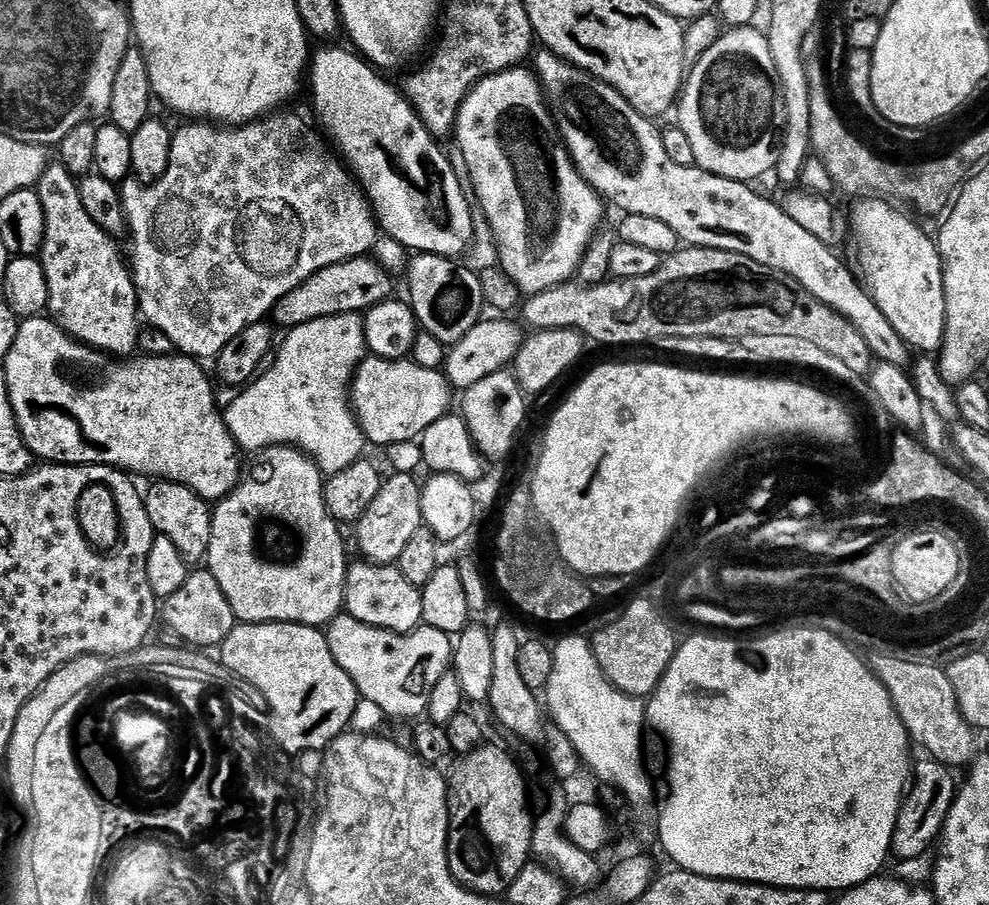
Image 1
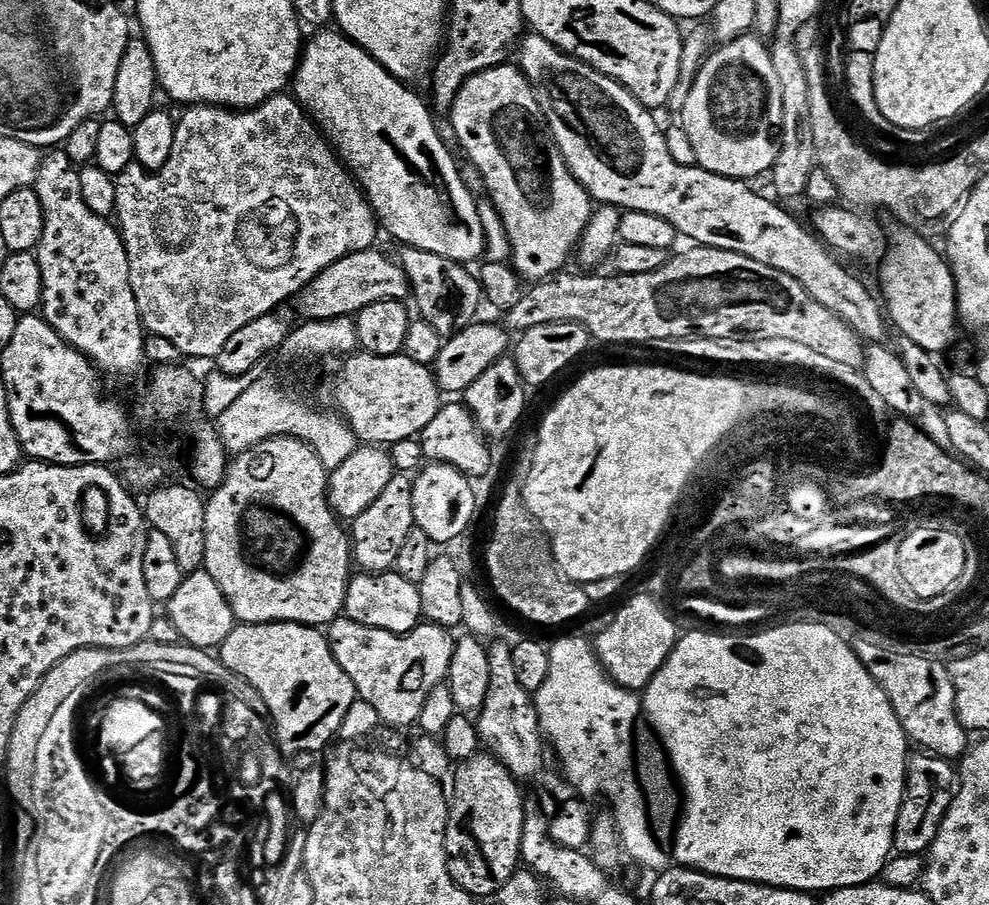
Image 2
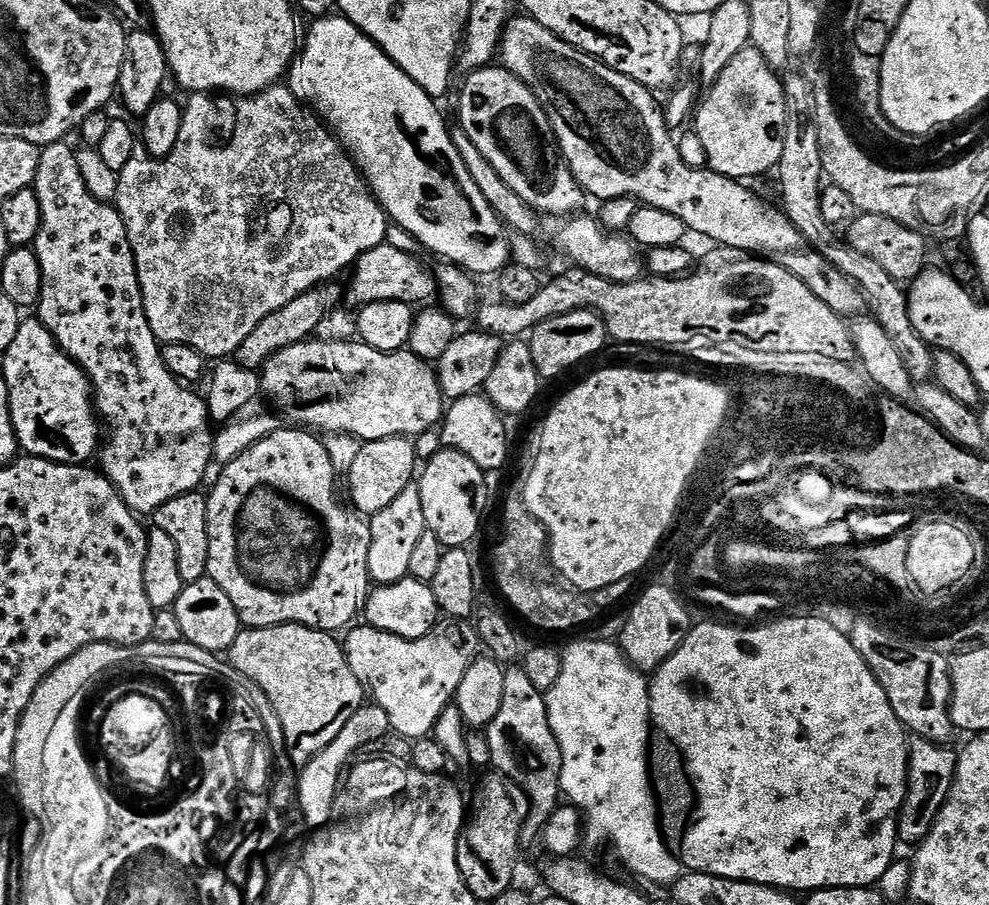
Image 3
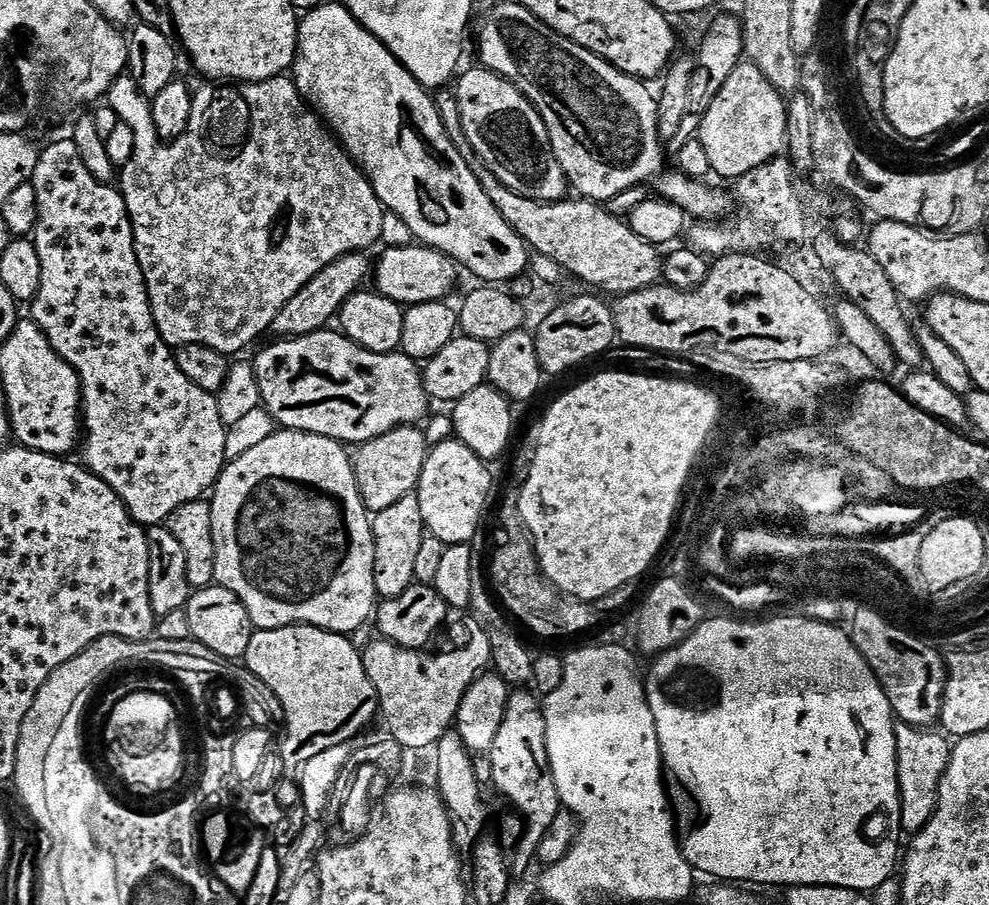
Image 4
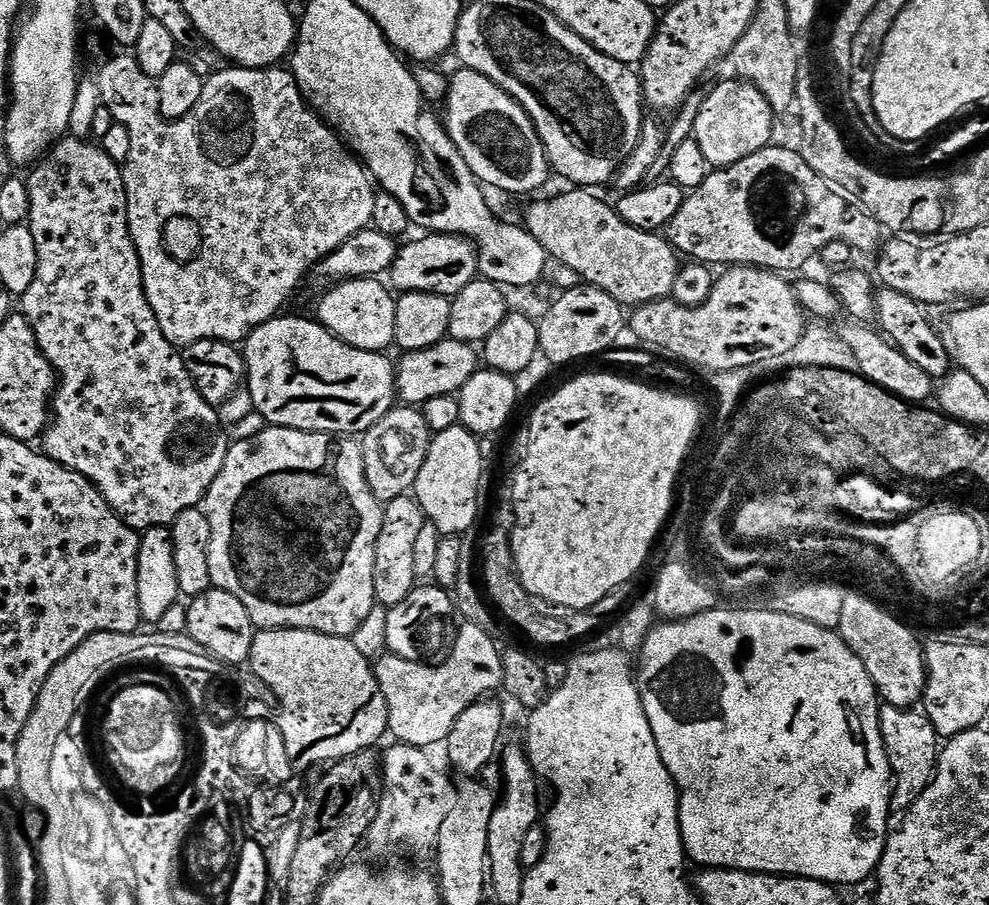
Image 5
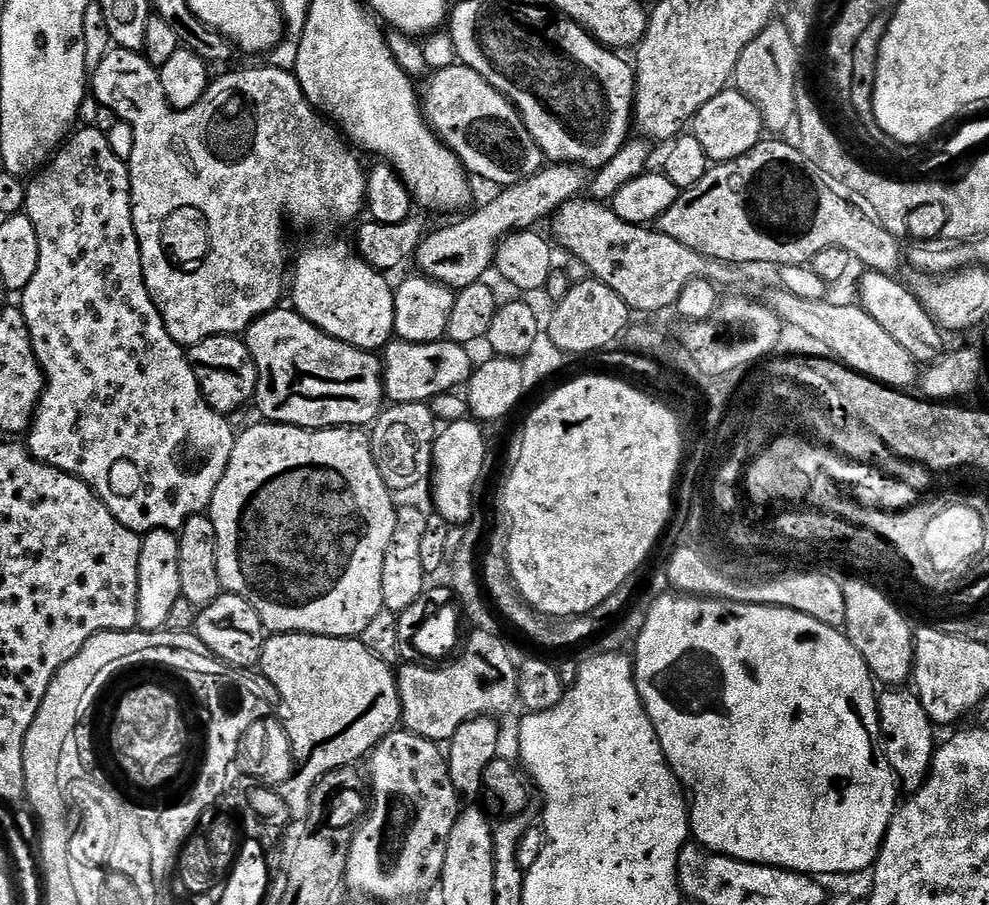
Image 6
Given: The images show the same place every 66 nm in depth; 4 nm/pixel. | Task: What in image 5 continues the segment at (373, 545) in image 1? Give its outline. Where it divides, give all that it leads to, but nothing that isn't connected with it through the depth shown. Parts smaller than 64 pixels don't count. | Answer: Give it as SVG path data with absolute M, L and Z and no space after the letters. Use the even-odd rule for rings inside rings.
M408 494L385 503L383 509L382 534L378 534L376 547L374 590L377 605L389 609L398 606L398 602L402 602L402 598L406 598L417 587L416 547L418 538L424 533L426 517L418 500Z

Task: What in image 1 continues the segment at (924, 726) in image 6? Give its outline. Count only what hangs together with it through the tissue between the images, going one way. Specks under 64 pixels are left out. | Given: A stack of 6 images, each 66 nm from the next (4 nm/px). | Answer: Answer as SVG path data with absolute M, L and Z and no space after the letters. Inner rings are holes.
M924 758L920 765L915 765L914 779L907 789L904 803L900 805L900 813L894 826L891 855L897 861L909 860L925 855L932 843L935 845L941 839L944 823L956 800L958 783L954 777L953 769L937 760Z

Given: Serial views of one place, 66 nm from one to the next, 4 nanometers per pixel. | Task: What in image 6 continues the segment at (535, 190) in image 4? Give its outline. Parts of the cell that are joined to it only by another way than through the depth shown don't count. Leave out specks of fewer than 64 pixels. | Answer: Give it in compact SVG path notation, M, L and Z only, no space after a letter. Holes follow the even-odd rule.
M457 62L448 69L433 71L427 84L428 93L423 93L422 96L424 115L433 132L448 145L448 149L456 154L473 177L481 176L492 184L500 184L496 186L507 186L522 182L545 167L544 151L534 142L530 130L526 130L524 119L520 117L516 107L498 89L490 86L490 82L482 78L482 74Z

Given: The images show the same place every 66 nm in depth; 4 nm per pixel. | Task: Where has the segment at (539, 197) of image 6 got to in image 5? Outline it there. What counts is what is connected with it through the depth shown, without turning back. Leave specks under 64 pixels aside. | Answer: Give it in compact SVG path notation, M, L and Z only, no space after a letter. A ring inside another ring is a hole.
M424 234L421 237L421 240L412 240L397 251L390 269L391 287L397 293L433 292L451 298L477 279L476 246L471 240L443 234Z

